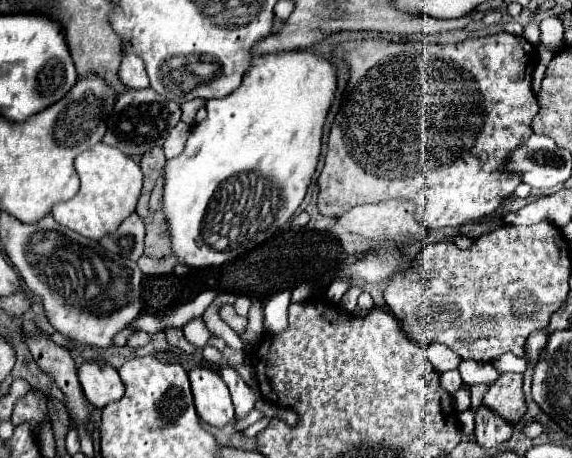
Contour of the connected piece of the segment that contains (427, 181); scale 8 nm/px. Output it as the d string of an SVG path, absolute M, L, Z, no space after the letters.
M505 31L481 37L481 39L467 39L461 43L383 43L383 41L349 41L341 43L333 51L335 57L343 59L349 67L349 81L341 99L341 107L335 115L335 121L329 131L329 149L325 157L323 171L317 179L319 185L319 211L327 217L341 217L349 209L363 205L363 203L377 203L377 201L389 201L389 199L405 199L411 201L417 209L417 219L427 229L443 229L443 227L457 227L469 221L477 221L485 215L491 215L501 201L515 191L515 187L521 183L521 177L513 177L513 173L501 173L501 165L505 165L505 157L521 145L521 141L527 141L527 137L533 135L531 121L539 111L539 101L531 91L531 79L533 69L537 65L537 49L529 45L523 37L509 35Z

